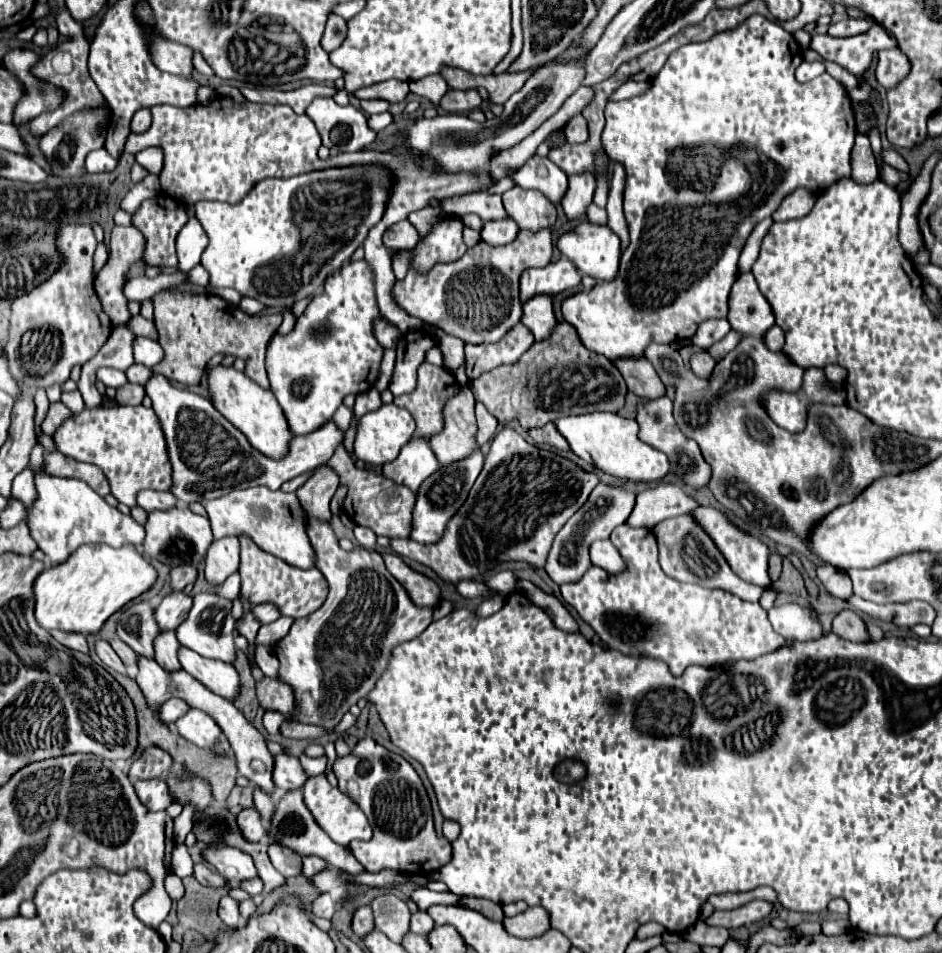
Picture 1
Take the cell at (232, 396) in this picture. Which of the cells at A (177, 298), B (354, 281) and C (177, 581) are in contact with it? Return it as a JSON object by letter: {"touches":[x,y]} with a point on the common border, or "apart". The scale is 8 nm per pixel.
{"A":{"touches":[255,381]},"B":{"touches":[282,411]},"C":"apart"}

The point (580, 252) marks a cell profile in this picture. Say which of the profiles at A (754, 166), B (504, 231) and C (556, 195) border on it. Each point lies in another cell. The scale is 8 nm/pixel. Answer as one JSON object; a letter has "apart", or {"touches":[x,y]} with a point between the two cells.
{"A":{"touches":[617,273]},"B":"apart","C":"apart"}

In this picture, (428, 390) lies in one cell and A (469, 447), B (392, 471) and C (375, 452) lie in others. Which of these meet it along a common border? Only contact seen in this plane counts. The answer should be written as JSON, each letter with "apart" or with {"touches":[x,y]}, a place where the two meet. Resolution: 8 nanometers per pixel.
{"A":{"touches":[443,413]},"B":{"touches":[420,437]},"C":{"touches":[410,415]}}

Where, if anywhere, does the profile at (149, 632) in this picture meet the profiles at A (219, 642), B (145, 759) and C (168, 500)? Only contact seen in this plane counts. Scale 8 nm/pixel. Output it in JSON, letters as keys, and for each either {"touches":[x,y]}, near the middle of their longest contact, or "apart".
{"A":"apart","B":"apart","C":"apart"}

